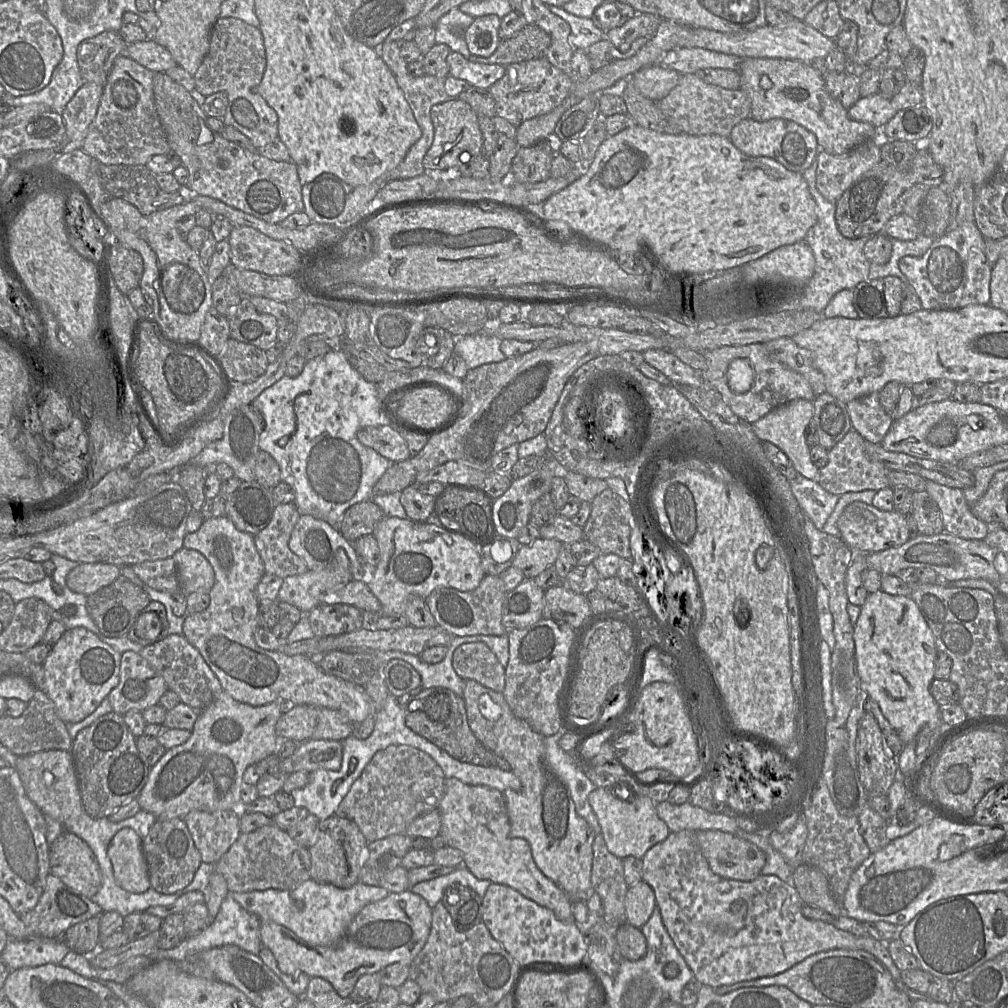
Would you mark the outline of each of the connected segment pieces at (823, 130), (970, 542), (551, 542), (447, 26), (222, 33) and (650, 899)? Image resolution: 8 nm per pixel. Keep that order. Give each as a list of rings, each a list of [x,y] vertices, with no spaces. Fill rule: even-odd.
[[[742,58],[738,71],[740,73],[740,89],[750,98],[750,117],[755,121],[765,122],[774,118],[793,121],[812,132],[817,138],[819,147],[831,155],[842,155],[868,140],[881,139],[879,137],[880,130],[873,125],[849,118],[848,110],[827,92],[825,75],[815,69],[811,63],[786,59]]]
[[[942,532],[933,536],[918,535],[899,547],[866,554],[866,561],[868,569],[875,569],[881,574],[894,575],[905,568],[930,568],[947,581],[976,578],[995,584],[1000,580],[1000,574],[995,568],[998,552],[984,540],[963,539]]]
[[[544,538],[521,545],[511,566],[520,569],[527,579],[534,579],[554,565],[563,545],[556,539]]]
[[[459,7],[451,9],[435,25],[436,43],[446,44],[451,51],[458,52],[469,59],[471,52],[469,52],[463,32],[473,23],[474,19]]]
[[[219,17],[212,28],[209,51],[194,75],[195,89],[205,97],[218,92],[227,94],[224,125],[244,134],[257,150],[278,138],[278,116],[258,92],[265,68],[266,52],[260,28],[240,18]]]
[[[640,881],[628,888],[625,897],[626,923],[641,929],[649,920],[656,907],[652,888]]]

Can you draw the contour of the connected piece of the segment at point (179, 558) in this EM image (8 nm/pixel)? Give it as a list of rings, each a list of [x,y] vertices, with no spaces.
[[[182,547],[172,558],[175,561],[180,590],[185,596],[193,592],[209,593],[215,582],[213,567],[198,551]]]

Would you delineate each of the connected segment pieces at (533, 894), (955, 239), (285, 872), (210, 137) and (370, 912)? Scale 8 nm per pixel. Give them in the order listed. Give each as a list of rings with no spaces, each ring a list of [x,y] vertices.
[[[446,778],[445,793],[438,810],[441,815],[440,835],[446,846],[463,853],[463,866],[474,876],[509,886],[551,910],[560,921],[574,922],[572,901],[567,894],[539,870],[529,843],[523,838],[510,836],[510,821],[503,792],[485,785],[468,785],[457,778]]]
[[[974,221],[935,238],[920,257],[902,257],[898,265],[919,297],[922,309],[956,310],[973,304],[990,304],[992,266],[985,255],[984,238]]]
[[[273,823],[253,832],[241,833],[215,864],[215,872],[226,879],[228,890],[239,893],[267,889],[293,890],[311,879],[310,869],[309,849]]]
[[[154,72],[153,91],[156,111],[171,151],[180,157],[182,165],[188,171],[188,180],[183,188],[187,195],[201,195],[219,200],[269,224],[279,224],[291,214],[304,211],[303,185],[299,181],[297,167],[292,161],[274,161],[259,151],[252,153],[224,139],[220,133],[209,127],[206,114],[190,92],[165,72]]]
[[[409,889],[389,893],[384,899],[366,905],[334,945],[308,944],[288,928],[271,920],[261,921],[260,941],[263,947],[271,950],[284,973],[324,978],[341,997],[347,997],[362,975],[379,972],[396,962],[412,961],[424,947],[431,923],[432,908],[423,897]]]

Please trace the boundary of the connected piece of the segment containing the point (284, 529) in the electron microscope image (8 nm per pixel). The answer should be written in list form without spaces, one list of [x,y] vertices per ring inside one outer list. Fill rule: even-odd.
[[[294,502],[278,504],[269,524],[254,536],[265,573],[281,578],[308,571],[306,562],[289,548],[289,539],[300,513]]]

